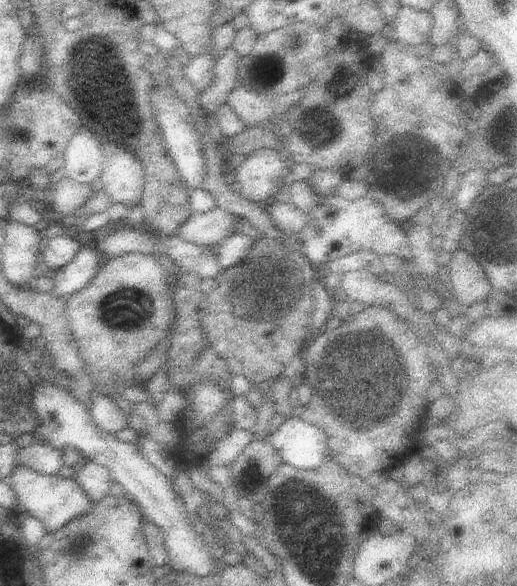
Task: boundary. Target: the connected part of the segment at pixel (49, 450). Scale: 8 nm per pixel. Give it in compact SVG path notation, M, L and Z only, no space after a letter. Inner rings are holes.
M35 442L29 447L19 449L18 455L18 464L48 476L59 474L60 469L65 465L62 450L55 449L49 444Z

